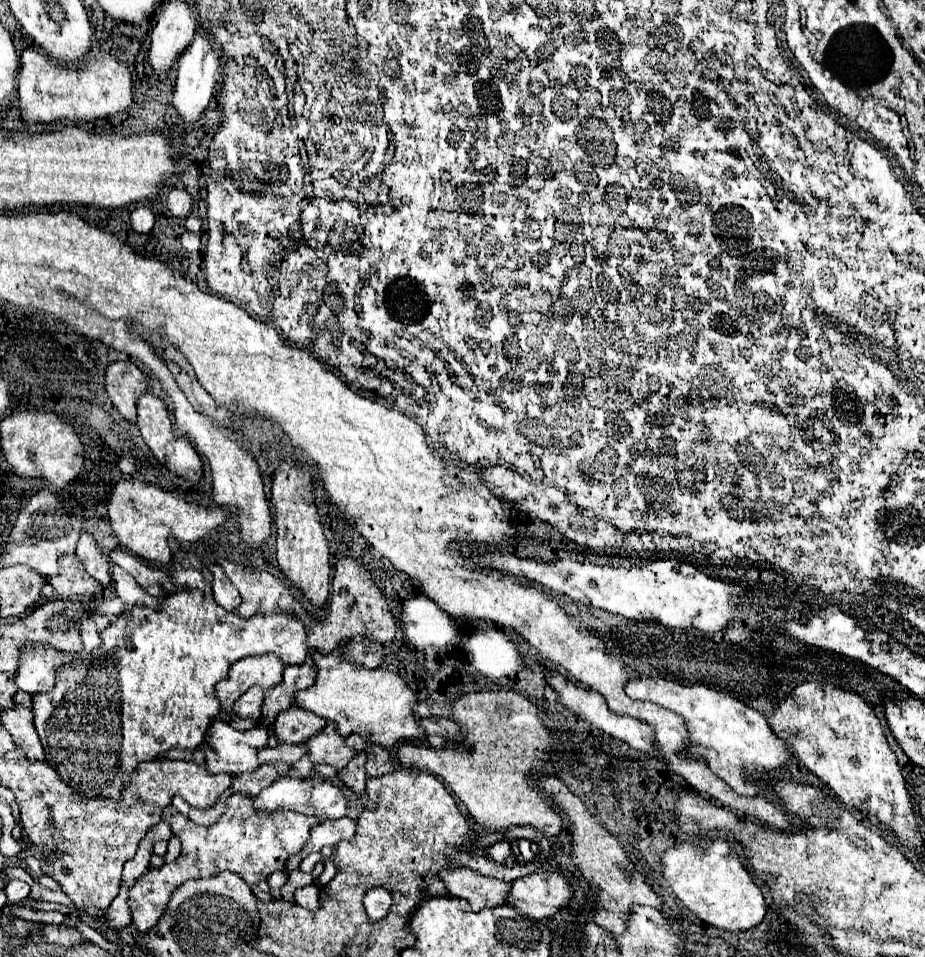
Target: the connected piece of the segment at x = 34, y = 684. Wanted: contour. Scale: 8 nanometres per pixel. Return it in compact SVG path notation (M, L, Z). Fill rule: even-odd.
M27 647L21 657L21 665L15 673L15 683L21 691L37 695L55 687L55 671L77 659L75 653L61 653L49 647Z

